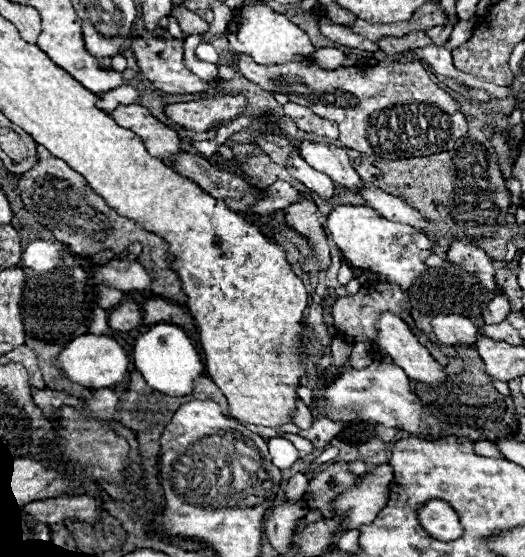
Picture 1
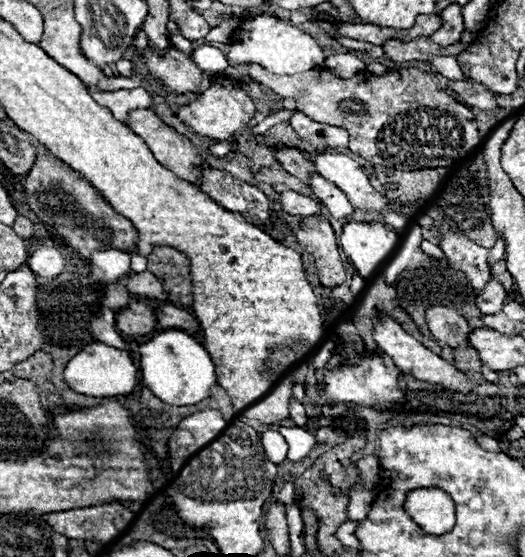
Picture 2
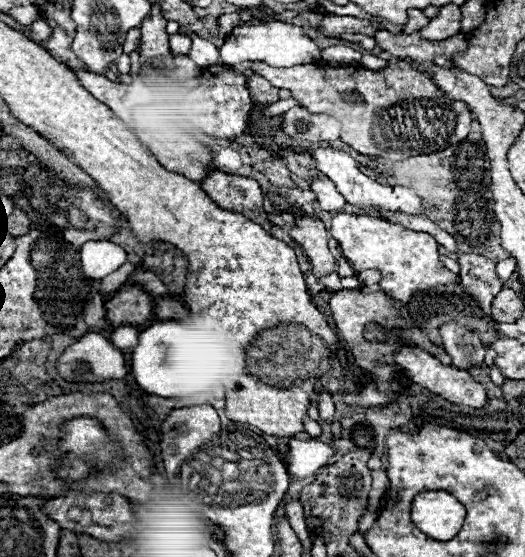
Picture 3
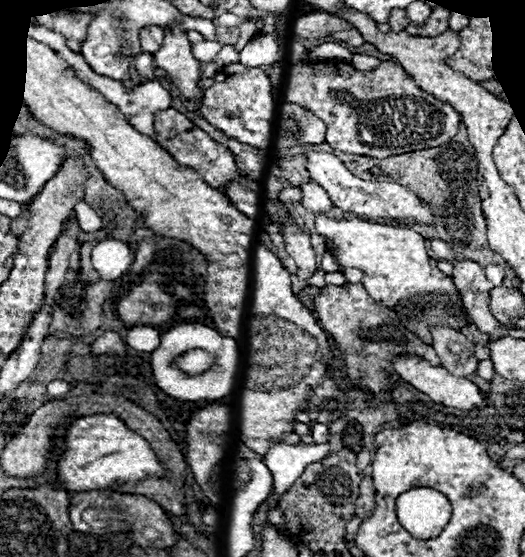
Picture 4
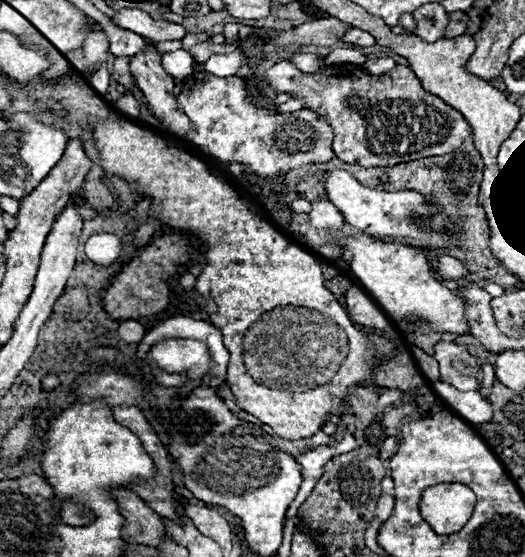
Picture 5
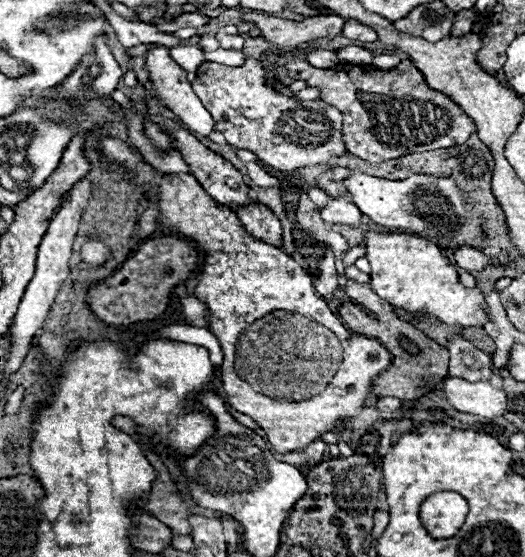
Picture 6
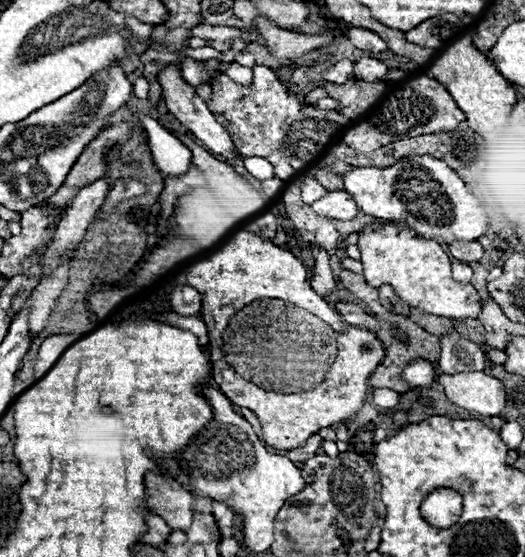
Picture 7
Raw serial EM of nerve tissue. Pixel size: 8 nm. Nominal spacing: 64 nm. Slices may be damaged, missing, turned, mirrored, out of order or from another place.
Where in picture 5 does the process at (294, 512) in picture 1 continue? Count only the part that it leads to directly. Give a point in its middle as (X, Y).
(306, 556)

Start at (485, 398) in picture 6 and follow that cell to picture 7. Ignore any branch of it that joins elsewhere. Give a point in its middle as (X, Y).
(478, 392)

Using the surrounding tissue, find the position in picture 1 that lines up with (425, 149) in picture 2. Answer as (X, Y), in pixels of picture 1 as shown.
(415, 139)

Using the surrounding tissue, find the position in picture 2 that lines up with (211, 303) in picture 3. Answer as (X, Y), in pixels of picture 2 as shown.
(219, 311)

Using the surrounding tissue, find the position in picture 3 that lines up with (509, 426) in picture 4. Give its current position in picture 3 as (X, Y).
(520, 427)

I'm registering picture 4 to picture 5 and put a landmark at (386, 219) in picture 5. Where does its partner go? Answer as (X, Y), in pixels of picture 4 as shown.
(382, 207)

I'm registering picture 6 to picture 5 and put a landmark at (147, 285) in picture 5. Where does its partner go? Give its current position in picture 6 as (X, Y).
(141, 291)

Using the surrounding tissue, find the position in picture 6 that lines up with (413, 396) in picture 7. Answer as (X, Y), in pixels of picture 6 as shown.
(420, 404)

